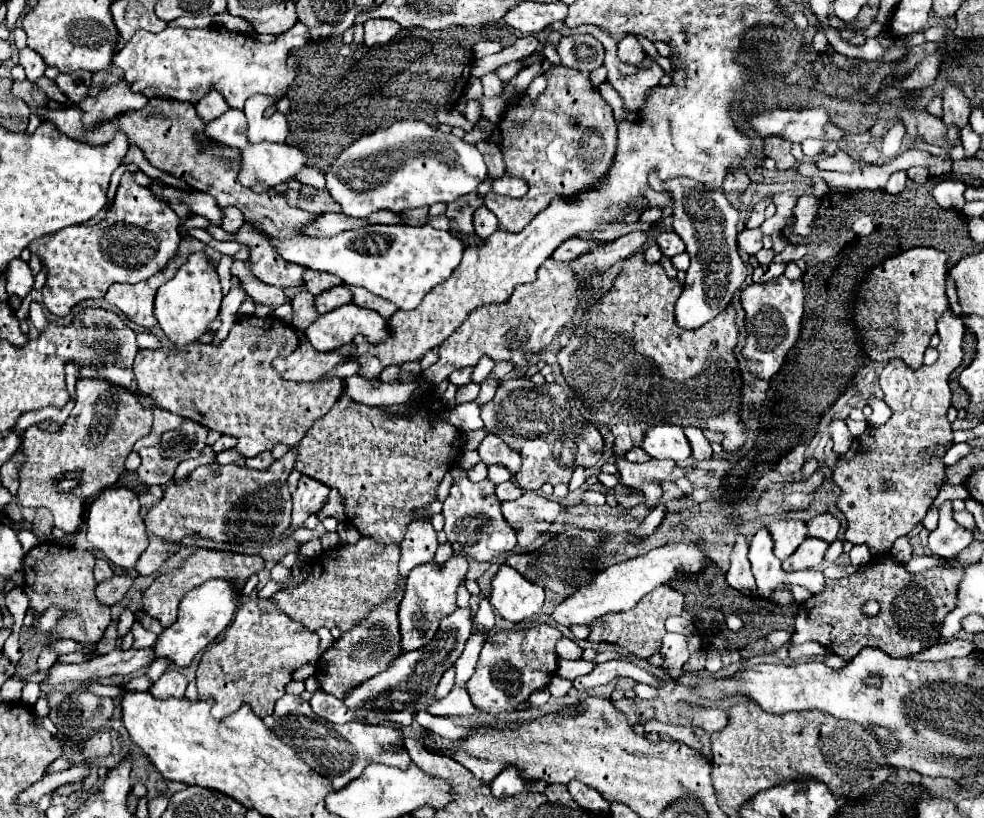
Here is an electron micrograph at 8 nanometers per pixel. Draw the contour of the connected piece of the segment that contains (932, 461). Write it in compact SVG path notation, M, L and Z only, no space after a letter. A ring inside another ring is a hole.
M946 310L938 318L937 334L940 338L936 347L938 359L932 366L912 370L910 366L904 366L900 358L886 364L880 374L880 388L884 392L884 402L892 408L892 418L858 436L850 452L840 456L834 466L832 480L842 490L838 508L848 518L844 540L852 544L868 544L872 554L886 554L896 538L906 536L918 522L922 522L944 480L946 466L940 462L942 454L924 450L952 440L952 424L946 416L952 400L948 376L962 362L964 324L960 316ZM882 480L892 482L890 492L880 490Z

